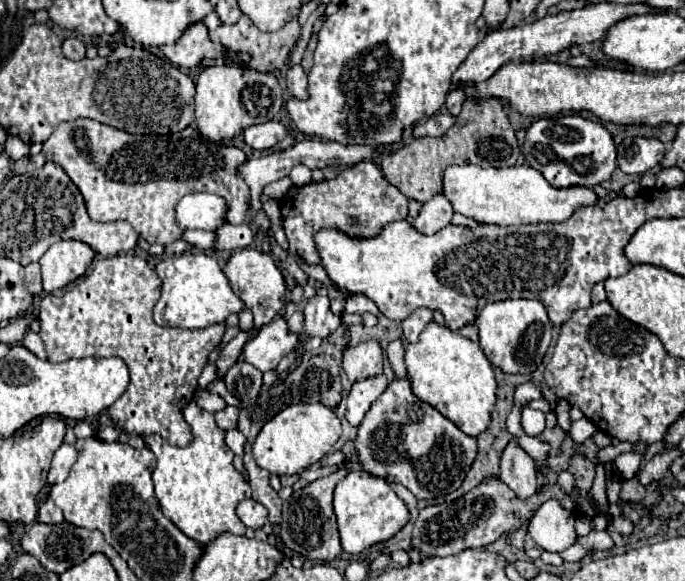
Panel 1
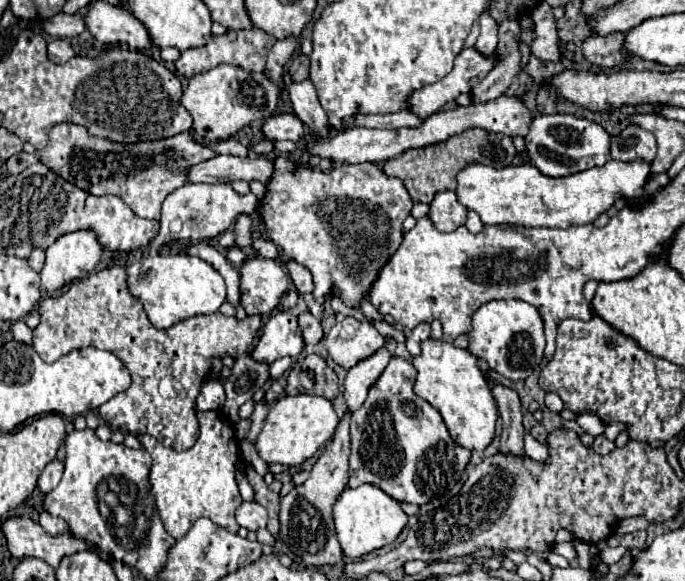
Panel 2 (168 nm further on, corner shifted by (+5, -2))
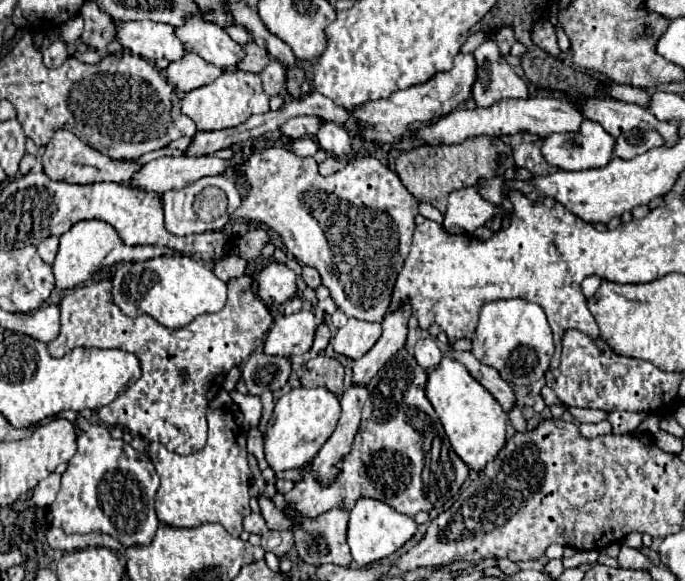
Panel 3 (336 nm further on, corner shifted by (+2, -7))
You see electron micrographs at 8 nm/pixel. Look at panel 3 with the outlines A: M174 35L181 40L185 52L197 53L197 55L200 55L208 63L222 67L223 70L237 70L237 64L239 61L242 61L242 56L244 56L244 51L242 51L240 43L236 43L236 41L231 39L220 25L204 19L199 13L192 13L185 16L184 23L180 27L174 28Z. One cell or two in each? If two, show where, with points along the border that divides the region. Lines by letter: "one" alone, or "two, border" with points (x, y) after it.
A: one

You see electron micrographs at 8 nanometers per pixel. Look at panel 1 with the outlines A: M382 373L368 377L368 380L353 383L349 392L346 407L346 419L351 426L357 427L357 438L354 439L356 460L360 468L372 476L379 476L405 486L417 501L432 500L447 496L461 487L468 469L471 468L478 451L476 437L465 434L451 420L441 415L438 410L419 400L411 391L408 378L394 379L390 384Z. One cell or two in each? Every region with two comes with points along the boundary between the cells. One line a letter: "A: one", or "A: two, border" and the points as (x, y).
A: two, border (388, 384), (372, 402), (358, 427)

